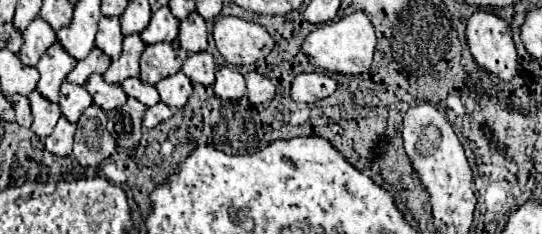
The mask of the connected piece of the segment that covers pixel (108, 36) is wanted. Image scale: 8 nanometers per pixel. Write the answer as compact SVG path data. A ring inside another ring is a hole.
M101 16L99 20L99 30L95 38L95 46L101 48L105 54L109 54L113 60L121 56L121 22L117 16Z

